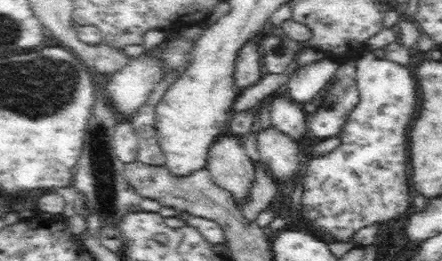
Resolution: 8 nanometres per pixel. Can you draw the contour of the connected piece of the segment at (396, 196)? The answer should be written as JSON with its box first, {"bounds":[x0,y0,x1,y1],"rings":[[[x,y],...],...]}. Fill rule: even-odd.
{"bounds":[303,51,419,242],"rings":[[[370,51],[363,54],[361,58],[354,63],[354,67],[358,86],[358,98],[360,101],[357,102],[357,106],[350,112],[346,123],[341,129],[341,132],[339,132],[338,138],[341,140],[339,146],[332,152],[325,154],[325,156],[321,156],[321,158],[313,158],[313,160],[309,162],[309,166],[307,166],[307,174],[305,174],[305,180],[303,180],[303,214],[307,216],[309,224],[313,224],[319,232],[331,234],[331,236],[333,236],[335,240],[339,240],[339,242],[347,242],[357,230],[361,230],[361,228],[365,228],[365,226],[371,226],[371,224],[375,224],[375,222],[387,222],[387,220],[393,220],[395,216],[405,214],[407,208],[409,208],[409,200],[411,200],[411,196],[409,196],[411,184],[407,184],[410,180],[407,178],[407,166],[405,166],[405,164],[407,164],[407,138],[405,138],[405,134],[407,134],[407,128],[409,128],[409,124],[411,124],[411,120],[413,120],[413,116],[415,116],[415,112],[417,112],[417,106],[419,106],[418,84],[415,84],[415,80],[411,80],[411,74],[409,74],[409,70],[405,68],[405,66],[401,66],[401,64],[385,58],[377,58],[377,56]]]}

